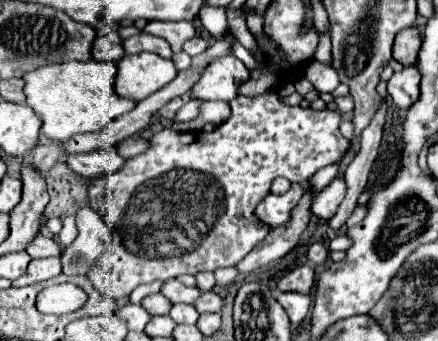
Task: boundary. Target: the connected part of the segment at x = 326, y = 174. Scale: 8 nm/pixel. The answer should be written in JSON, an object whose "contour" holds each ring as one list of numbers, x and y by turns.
{"contour":[[334,162,334,164,328,164,326,168,318,170,318,172,312,176,312,180,310,180,312,188,316,188,316,192,318,192,318,190,322,190,324,186,328,186,330,180,336,178,336,174,338,174,338,166,340,166,340,162]]}

